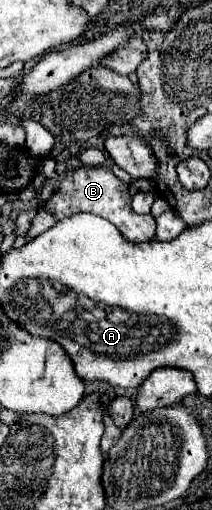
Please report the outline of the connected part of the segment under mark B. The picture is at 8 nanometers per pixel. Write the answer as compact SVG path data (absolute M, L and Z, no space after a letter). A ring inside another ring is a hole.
M91 166L91 168L77 168L73 172L67 172L67 176L61 180L59 190L41 206L31 220L31 228L27 232L27 242L37 238L41 232L55 226L61 218L73 216L75 212L91 212L101 218L107 218L111 224L119 228L119 232L131 240L131 242L149 242L155 236L155 218L151 214L141 216L135 214L131 208L131 202L127 200L127 184L121 182L111 168L107 166Z

